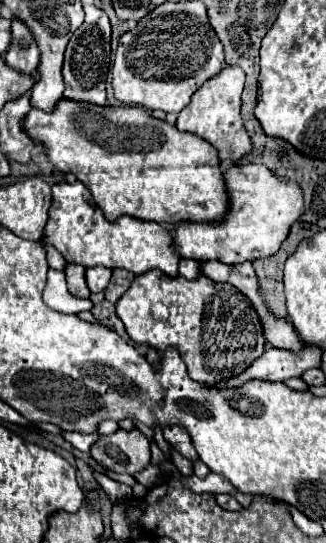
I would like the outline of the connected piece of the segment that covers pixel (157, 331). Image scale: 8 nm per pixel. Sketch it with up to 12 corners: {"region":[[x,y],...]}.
{"region":[[204,274],[134,278],[116,314],[134,342],[220,384],[266,350],[242,292]]}

